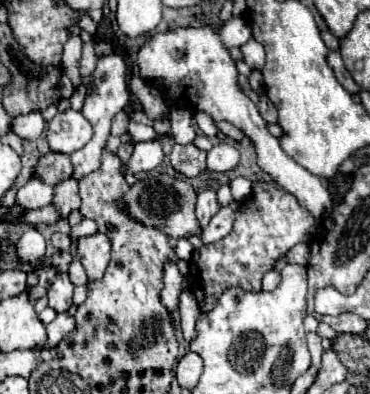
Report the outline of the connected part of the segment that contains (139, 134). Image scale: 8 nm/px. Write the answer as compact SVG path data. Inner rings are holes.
M130 122L128 132L130 132L130 136L132 136L134 142L150 142L150 140L158 138L158 134L154 132L154 128L152 128L152 126L146 126L146 124Z

